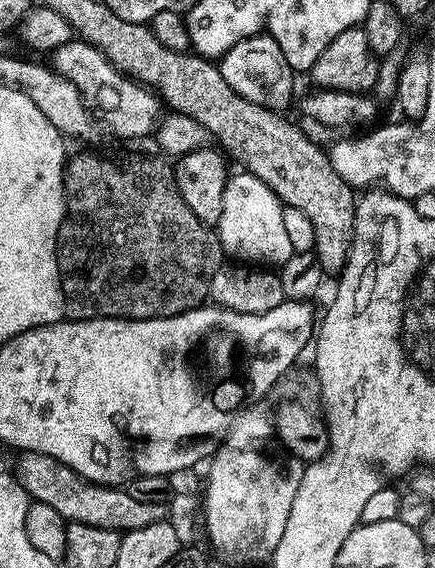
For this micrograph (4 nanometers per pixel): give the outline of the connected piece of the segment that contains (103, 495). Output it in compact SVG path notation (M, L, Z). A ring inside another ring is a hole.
M24 452L21 453L19 457L20 478L18 478L18 482L19 485L24 487L29 499L51 505L53 510L60 513L65 520L97 525L98 528L115 530L117 532L146 528L155 522L165 521L166 514L164 514L163 510L165 507L159 502L134 500L134 496L127 489L111 490L111 485L93 484L81 478L80 475L73 472L69 466L64 466L61 462L56 462L53 458L47 458L44 454Z

